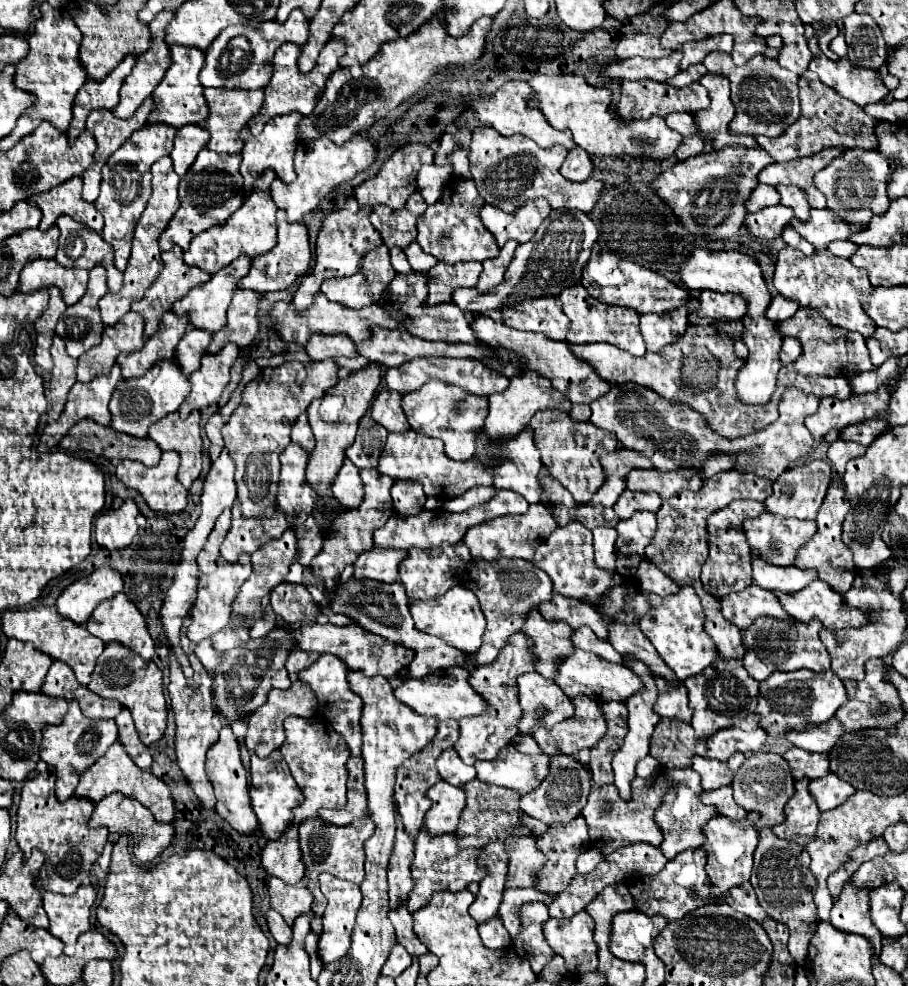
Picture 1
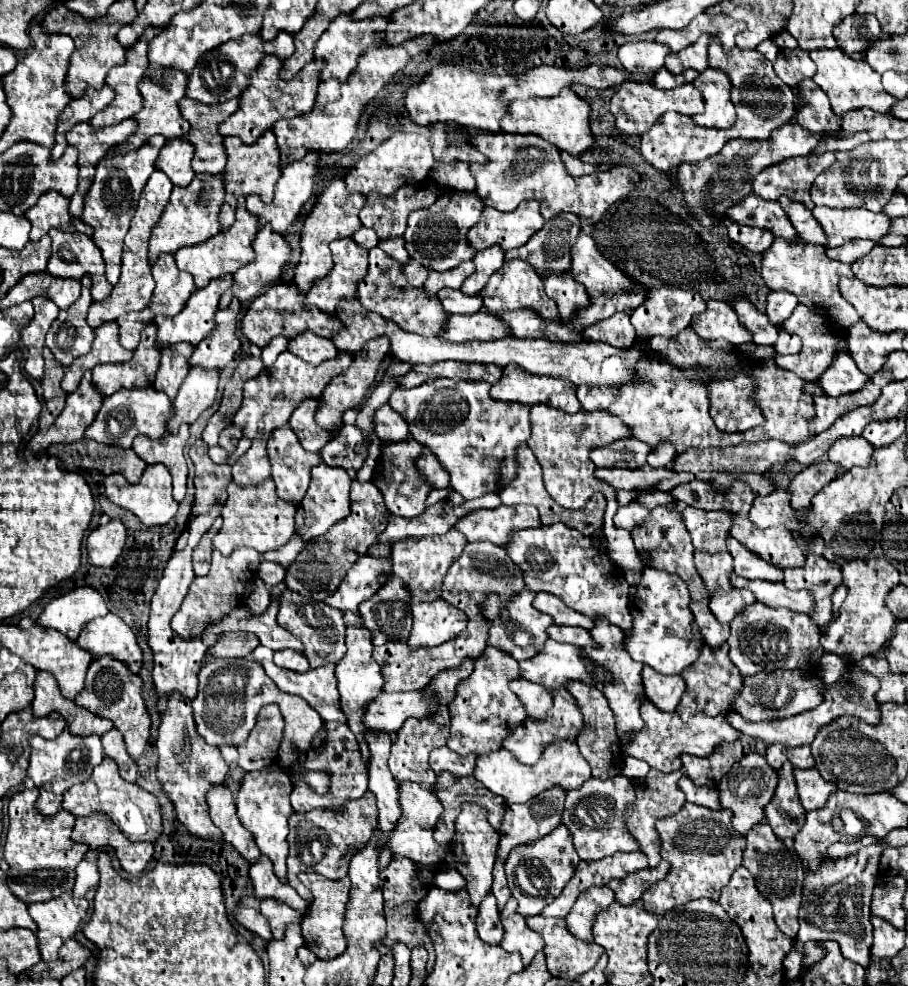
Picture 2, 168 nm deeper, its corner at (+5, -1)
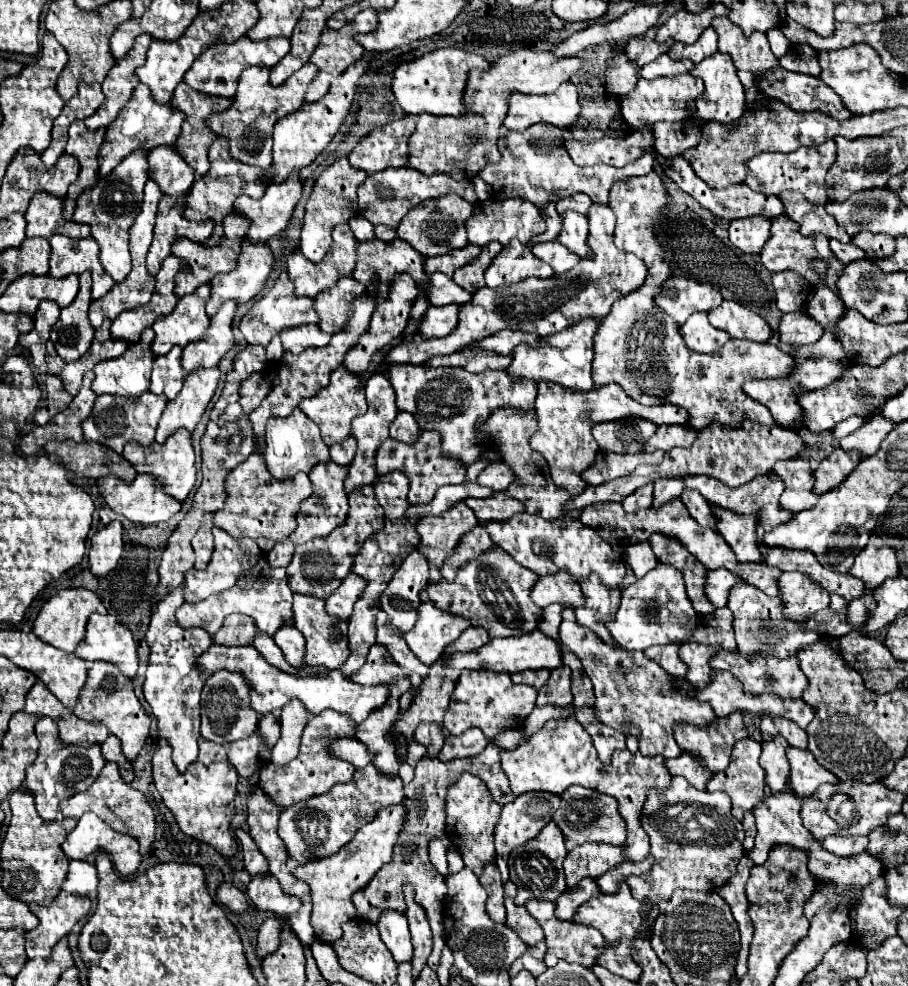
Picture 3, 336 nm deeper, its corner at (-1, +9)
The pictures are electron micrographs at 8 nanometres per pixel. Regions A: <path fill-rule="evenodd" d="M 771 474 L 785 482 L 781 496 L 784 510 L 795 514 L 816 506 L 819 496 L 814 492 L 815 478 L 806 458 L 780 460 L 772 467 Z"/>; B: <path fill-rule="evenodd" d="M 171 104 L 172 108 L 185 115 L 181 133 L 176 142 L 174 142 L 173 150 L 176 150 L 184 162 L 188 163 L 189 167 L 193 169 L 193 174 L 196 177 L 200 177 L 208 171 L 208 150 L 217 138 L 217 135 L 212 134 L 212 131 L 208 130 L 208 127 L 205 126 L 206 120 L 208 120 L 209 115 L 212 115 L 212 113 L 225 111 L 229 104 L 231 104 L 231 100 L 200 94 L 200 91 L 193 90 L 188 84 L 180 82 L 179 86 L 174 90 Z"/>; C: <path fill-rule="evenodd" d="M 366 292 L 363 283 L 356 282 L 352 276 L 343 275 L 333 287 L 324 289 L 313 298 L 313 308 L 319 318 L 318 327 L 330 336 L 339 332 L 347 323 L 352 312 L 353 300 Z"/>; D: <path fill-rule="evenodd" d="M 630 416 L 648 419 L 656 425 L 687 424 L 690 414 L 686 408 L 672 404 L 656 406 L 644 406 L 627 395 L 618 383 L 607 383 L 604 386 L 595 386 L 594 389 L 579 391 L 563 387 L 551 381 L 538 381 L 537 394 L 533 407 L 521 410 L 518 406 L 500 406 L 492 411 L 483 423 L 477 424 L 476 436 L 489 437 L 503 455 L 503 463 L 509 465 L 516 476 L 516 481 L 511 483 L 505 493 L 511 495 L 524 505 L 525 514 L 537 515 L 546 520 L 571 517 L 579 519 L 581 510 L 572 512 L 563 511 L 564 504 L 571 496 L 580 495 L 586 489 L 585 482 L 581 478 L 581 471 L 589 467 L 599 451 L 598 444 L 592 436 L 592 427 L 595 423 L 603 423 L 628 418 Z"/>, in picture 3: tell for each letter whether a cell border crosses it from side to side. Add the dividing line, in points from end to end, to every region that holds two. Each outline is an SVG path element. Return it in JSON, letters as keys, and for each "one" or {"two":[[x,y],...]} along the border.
{"A":"one","B":"one","C":"one","D":{"two":[[533,405],[537,427],[527,440],[528,445],[543,458],[552,482],[570,496]]}}

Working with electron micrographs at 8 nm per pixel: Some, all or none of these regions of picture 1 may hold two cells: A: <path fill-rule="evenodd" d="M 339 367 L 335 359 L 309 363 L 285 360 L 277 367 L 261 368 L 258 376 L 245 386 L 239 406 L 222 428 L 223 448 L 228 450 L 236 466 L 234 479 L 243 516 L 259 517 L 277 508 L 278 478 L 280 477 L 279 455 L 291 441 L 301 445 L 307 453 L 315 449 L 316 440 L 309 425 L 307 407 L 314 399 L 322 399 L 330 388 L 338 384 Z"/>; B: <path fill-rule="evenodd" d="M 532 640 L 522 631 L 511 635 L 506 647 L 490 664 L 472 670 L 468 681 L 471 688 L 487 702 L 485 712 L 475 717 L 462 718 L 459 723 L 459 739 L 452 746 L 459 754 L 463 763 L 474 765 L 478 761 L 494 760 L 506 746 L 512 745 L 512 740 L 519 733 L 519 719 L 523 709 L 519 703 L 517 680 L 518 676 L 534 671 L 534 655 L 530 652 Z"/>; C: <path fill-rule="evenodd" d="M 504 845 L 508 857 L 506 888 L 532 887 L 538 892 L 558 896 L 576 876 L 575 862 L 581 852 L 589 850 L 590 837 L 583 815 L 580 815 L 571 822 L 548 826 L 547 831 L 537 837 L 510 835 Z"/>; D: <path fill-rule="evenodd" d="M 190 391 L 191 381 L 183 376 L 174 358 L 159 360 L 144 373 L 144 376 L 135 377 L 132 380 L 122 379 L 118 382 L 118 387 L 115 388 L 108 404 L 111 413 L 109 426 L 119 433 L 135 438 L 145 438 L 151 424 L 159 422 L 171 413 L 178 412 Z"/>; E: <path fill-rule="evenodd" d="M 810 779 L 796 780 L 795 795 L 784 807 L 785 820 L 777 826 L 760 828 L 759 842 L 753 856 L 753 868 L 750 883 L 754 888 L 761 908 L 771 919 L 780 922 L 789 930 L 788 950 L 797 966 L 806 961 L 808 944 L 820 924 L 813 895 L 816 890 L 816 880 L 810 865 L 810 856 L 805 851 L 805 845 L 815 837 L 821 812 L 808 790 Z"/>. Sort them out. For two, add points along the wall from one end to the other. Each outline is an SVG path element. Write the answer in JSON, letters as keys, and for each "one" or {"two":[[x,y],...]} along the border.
{"A":{"two":[[305,411],[292,424],[289,433],[291,440]]},"B":"one","C":{"two":[[535,837],[537,847],[546,860],[536,873],[537,881],[532,887]]},"D":"one","E":{"two":[[772,828],[772,831],[779,837],[789,839],[804,847]]}}

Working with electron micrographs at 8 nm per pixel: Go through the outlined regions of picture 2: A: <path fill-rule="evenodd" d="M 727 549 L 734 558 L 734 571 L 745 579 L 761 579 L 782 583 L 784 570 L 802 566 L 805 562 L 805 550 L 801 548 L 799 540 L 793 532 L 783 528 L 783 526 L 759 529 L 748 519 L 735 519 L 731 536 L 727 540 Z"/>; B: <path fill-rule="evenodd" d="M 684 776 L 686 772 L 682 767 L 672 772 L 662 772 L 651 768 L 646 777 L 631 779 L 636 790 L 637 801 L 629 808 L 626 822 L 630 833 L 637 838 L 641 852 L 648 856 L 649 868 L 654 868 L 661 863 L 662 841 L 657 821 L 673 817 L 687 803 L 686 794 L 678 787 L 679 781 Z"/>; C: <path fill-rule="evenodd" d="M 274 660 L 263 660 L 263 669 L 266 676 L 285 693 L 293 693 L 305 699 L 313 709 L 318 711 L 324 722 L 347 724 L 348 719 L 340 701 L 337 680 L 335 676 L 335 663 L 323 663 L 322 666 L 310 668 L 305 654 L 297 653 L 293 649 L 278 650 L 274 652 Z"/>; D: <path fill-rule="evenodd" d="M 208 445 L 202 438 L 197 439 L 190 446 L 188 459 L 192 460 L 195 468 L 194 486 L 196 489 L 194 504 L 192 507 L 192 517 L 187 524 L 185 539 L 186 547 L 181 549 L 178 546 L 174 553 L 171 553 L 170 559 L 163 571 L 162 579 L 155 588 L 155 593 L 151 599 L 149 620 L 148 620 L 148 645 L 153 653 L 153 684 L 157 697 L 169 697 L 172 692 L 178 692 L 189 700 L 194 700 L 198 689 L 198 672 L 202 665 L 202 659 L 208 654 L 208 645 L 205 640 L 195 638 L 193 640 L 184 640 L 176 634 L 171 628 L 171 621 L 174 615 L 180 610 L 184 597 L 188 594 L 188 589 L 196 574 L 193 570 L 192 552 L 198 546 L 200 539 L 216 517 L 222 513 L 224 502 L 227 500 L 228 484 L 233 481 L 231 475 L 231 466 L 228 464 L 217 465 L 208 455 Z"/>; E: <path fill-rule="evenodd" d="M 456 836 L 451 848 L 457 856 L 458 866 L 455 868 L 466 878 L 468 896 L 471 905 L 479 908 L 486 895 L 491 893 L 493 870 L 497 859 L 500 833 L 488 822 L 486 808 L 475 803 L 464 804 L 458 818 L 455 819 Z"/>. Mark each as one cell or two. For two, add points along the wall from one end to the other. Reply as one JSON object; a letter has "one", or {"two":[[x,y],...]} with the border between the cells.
{"A":{"two":[[731,536],[737,538],[752,551],[782,569]]},"B":"one","C":{"two":[[273,661],[279,666],[298,672],[310,669]]},"D":{"two":[[223,503],[218,498],[204,512],[192,515]]},"E":"one"}

